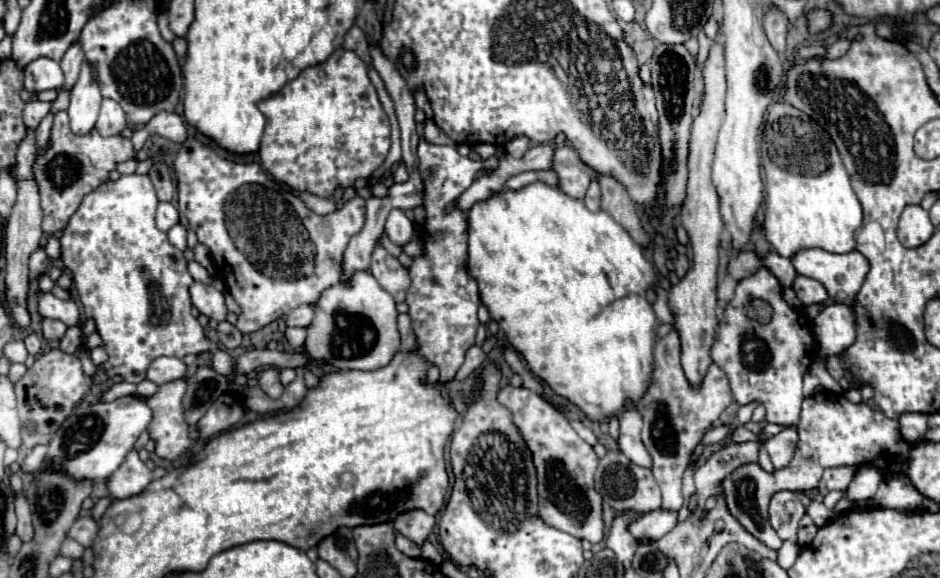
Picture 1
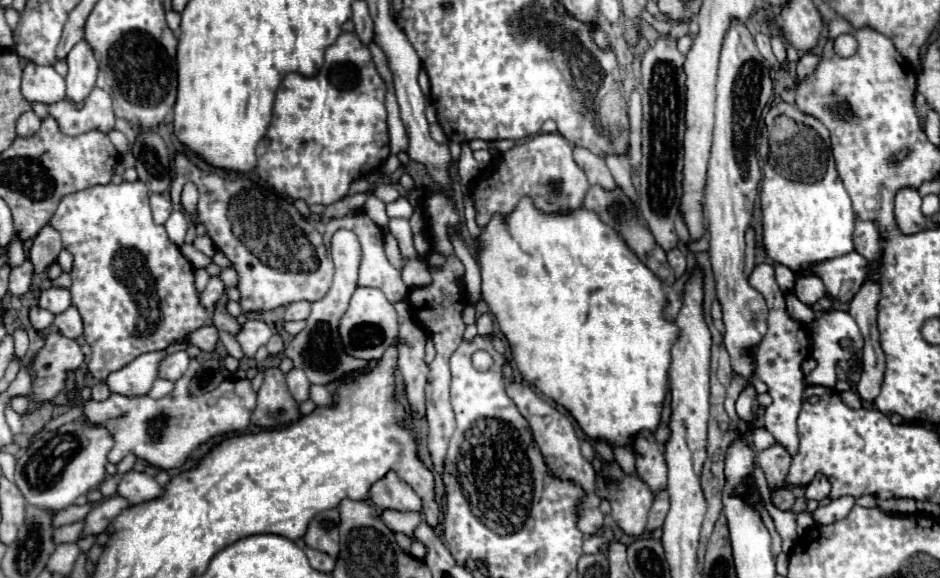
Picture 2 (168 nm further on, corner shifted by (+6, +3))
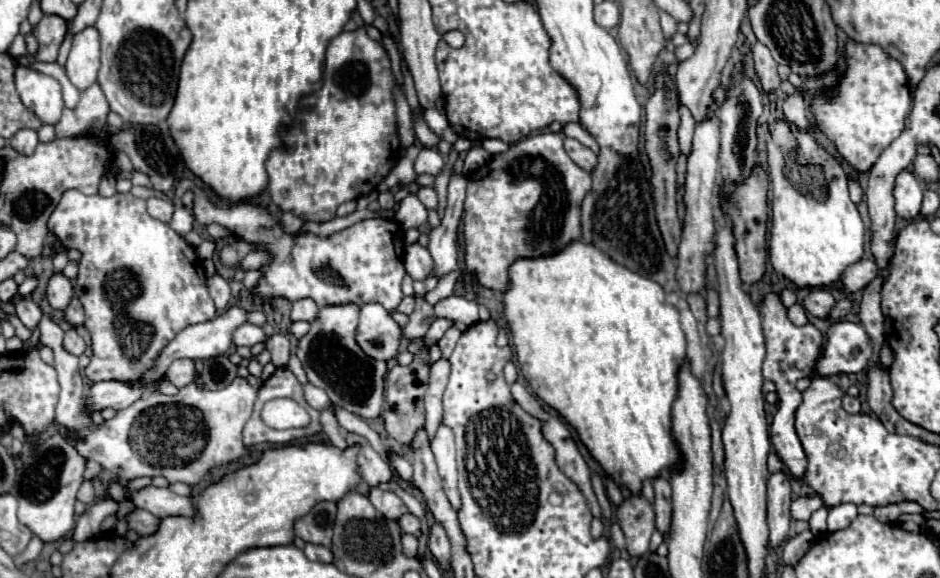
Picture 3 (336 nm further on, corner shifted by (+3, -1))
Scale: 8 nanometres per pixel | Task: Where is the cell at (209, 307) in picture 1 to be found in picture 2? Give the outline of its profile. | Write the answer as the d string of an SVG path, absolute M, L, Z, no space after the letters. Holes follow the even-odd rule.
M216 304L212 322L214 322L214 326L216 326L218 330L226 330L226 332L230 332L230 334L238 334L240 328L242 328L242 326L238 326L236 318L232 318L232 316L226 312L226 308L224 308L222 304Z

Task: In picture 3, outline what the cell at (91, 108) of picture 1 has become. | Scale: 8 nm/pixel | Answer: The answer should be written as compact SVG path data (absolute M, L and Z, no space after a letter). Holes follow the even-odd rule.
M87 26L73 36L73 46L65 64L71 84L79 90L89 88L99 72L99 32Z

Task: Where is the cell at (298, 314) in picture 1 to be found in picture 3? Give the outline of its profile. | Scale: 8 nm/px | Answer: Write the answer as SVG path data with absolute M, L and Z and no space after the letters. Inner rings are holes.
M303 298L303 300L293 302L293 310L291 310L291 320L293 322L297 322L297 320L313 322L317 318L317 314L319 314L319 308L311 298Z

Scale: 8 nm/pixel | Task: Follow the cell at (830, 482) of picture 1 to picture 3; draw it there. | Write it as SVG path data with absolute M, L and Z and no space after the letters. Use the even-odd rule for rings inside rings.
M817 494L811 496L801 496L795 502L791 502L791 518L793 520L809 520L815 510L823 506L821 498Z

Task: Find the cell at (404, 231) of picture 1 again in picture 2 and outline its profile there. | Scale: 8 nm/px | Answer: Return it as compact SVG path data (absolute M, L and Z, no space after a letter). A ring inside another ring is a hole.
M390 218L390 234L398 240L402 256L406 256L406 258L418 256L414 250L414 244L412 244L412 230L410 230L410 224L406 218Z

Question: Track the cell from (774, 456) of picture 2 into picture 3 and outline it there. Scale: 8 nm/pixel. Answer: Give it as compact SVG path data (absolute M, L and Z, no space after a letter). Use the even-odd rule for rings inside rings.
M783 472L771 474L767 484L767 524L769 524L769 544L779 548L789 532L789 504L791 504L791 484Z

